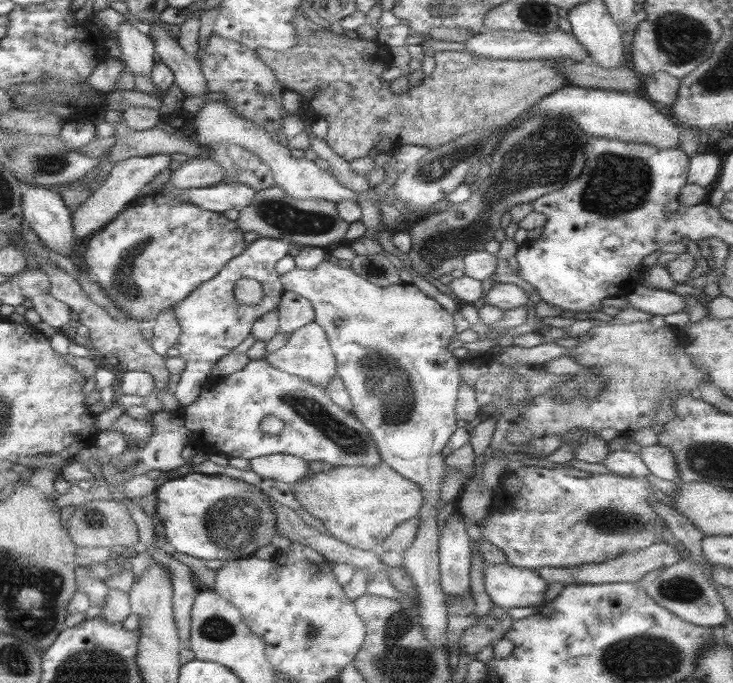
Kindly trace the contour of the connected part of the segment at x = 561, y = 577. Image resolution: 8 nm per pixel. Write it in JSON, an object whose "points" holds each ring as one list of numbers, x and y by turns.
{"points":[[653,543,647,548,641,550,631,550,625,554,613,557,612,559,602,560,601,562,590,562,581,566,570,566,569,568,547,568,543,567,539,575,547,585,553,582,561,582,563,585,568,584,609,584,614,582,638,582,647,572,665,568,673,559,682,556,681,553,673,550,667,543]]}

